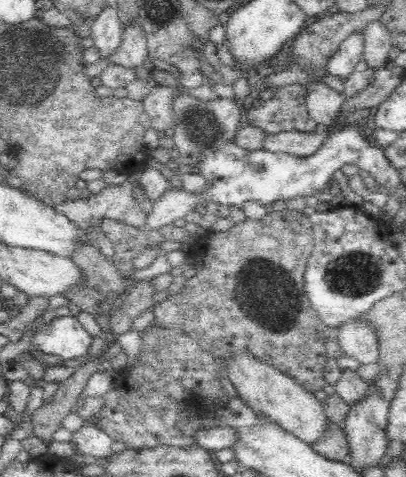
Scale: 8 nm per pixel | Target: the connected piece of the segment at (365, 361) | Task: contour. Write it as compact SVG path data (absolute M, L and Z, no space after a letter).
M352 319L334 328L333 335L339 341L343 353L358 360L360 366L376 364L379 360L376 333L366 323Z

